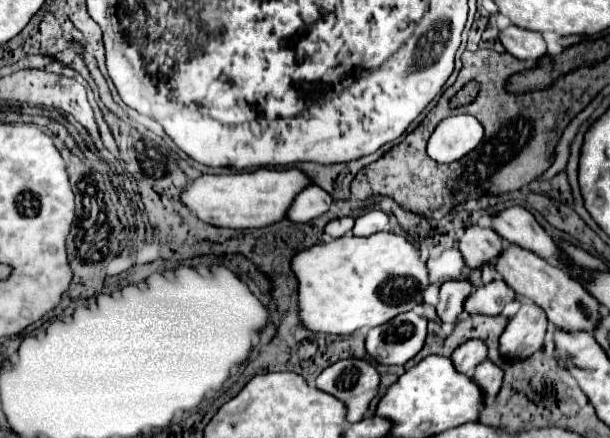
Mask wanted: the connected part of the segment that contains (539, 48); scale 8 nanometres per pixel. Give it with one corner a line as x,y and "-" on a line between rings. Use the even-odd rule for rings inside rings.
507,26
499,34
499,40
501,40
503,48
519,60
537,60
547,54
547,46
545,46
545,40
541,38
541,34
523,30
519,26

